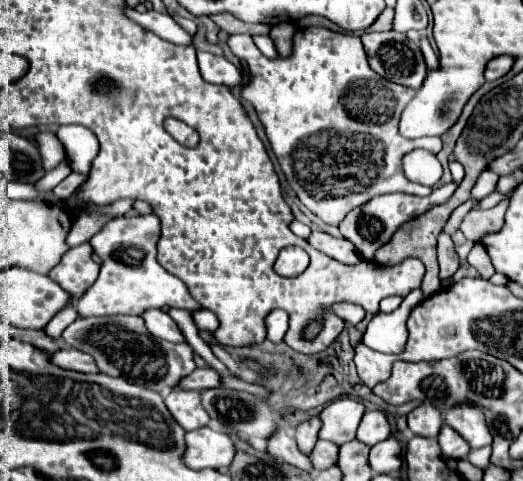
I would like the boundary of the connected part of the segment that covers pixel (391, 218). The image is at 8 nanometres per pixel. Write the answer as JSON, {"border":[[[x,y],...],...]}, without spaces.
{"border":[[[450,181],[450,183],[446,183],[446,185],[436,187],[436,189],[432,191],[432,195],[428,195],[428,197],[416,197],[416,195],[406,195],[406,193],[394,193],[394,195],[380,195],[380,197],[374,197],[374,199],[370,199],[364,207],[354,209],[354,211],[350,211],[350,213],[344,217],[344,221],[340,223],[340,233],[344,235],[344,239],[348,239],[350,243],[354,243],[354,247],[356,247],[356,251],[362,255],[362,259],[372,261],[374,251],[376,251],[378,247],[382,247],[384,243],[388,243],[390,237],[394,235],[394,231],[396,231],[402,223],[410,221],[412,217],[420,217],[422,213],[430,211],[434,205],[446,203],[446,201],[452,197],[452,193],[456,191],[456,187],[458,187],[458,185],[456,185],[454,181]]]}

